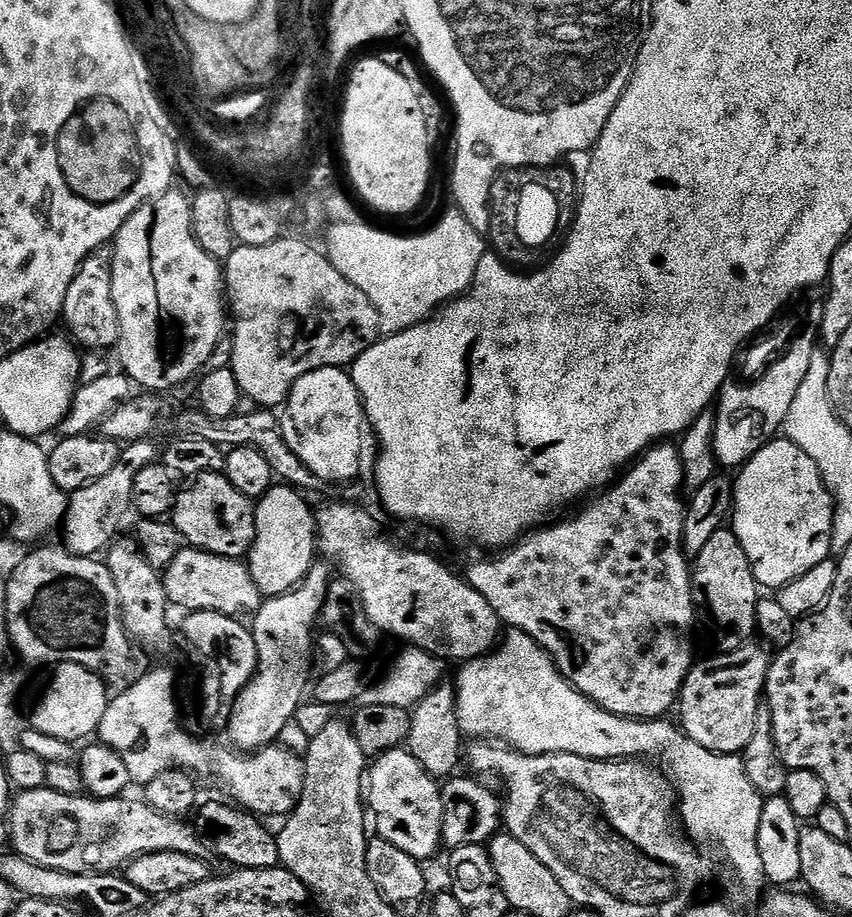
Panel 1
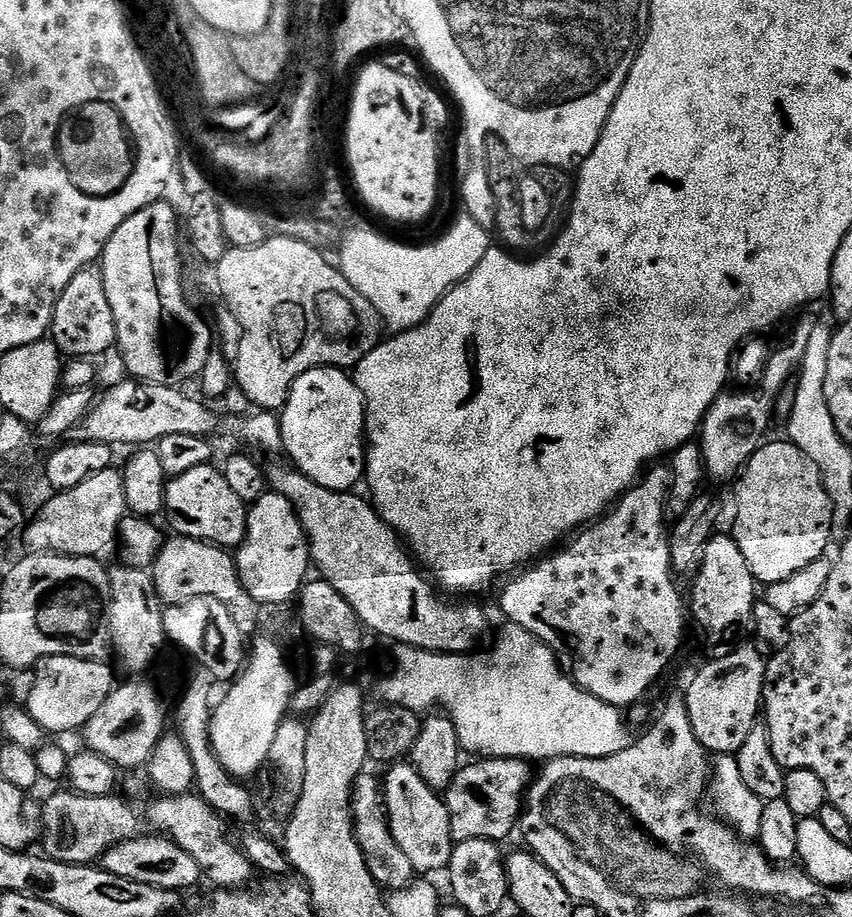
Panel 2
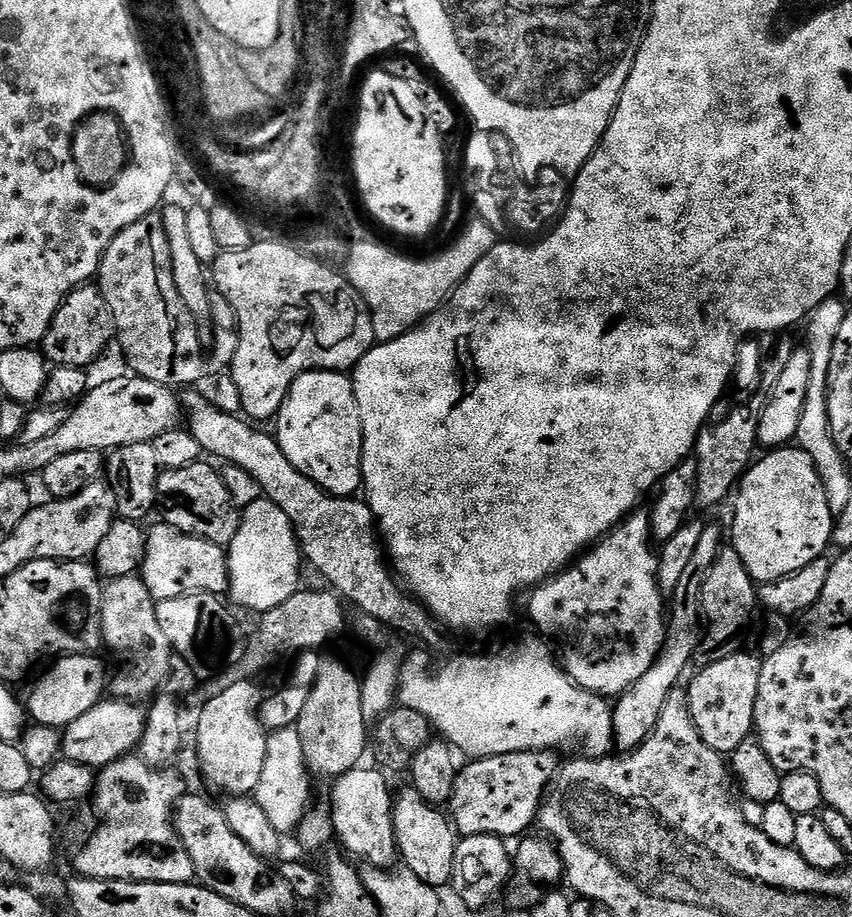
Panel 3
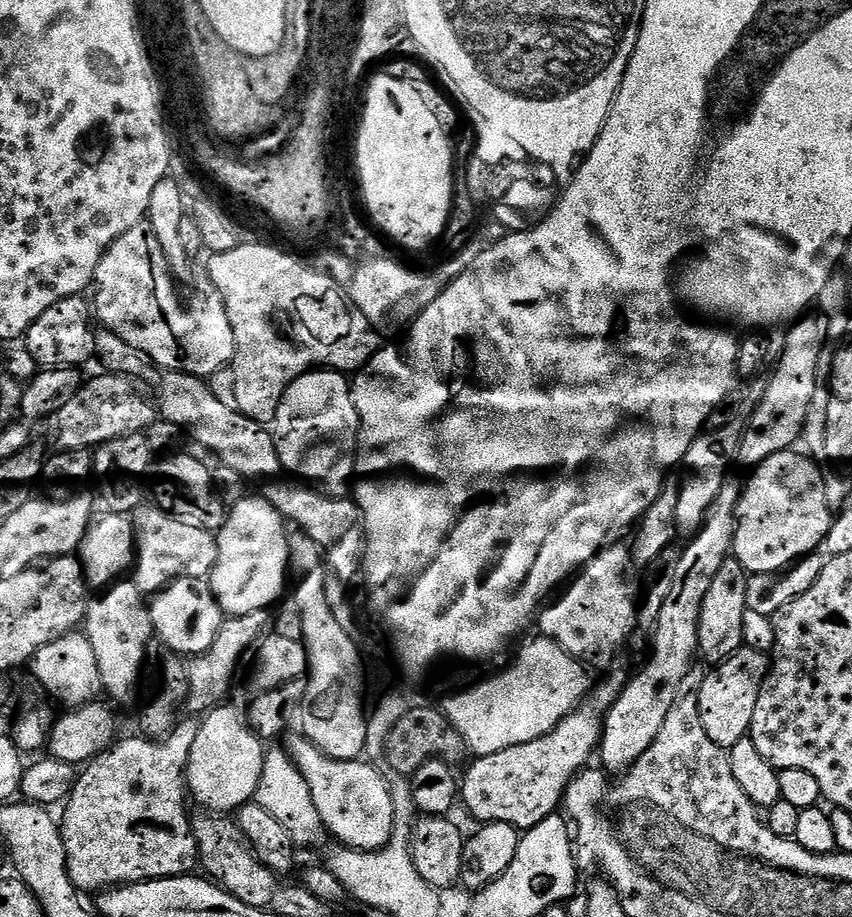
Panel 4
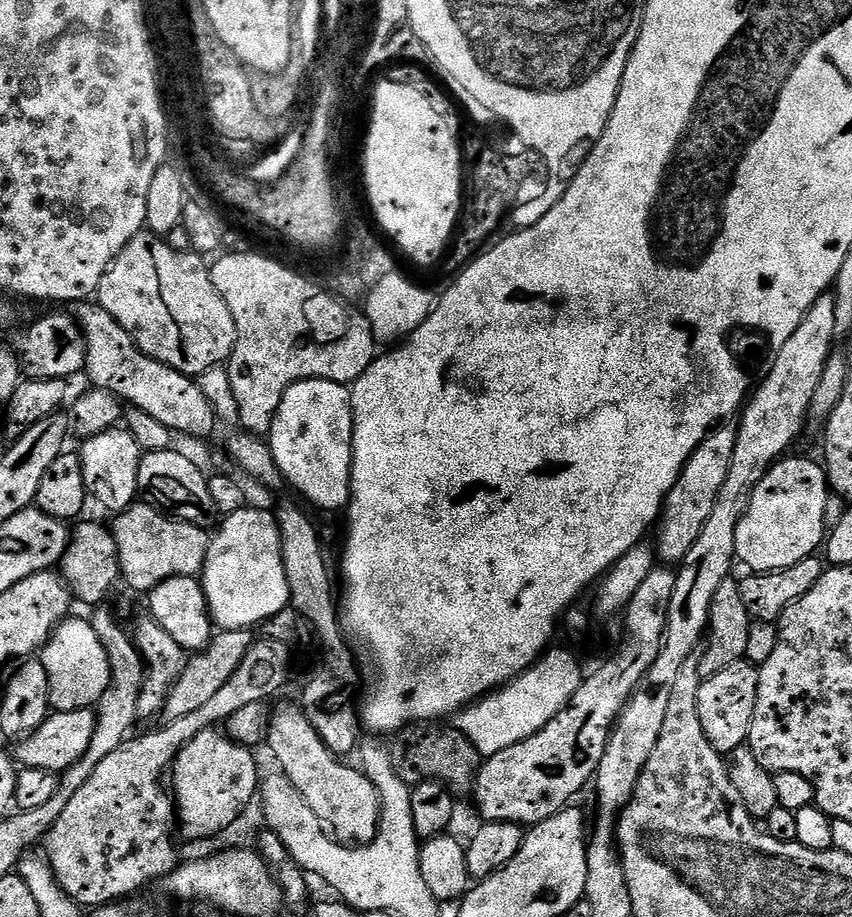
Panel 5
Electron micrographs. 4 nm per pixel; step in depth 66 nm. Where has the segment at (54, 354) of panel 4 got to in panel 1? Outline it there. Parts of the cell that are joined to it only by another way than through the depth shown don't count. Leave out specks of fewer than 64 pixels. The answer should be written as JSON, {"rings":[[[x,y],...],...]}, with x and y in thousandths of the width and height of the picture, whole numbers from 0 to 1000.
{"rings":[[[130,274],[108,275],[96,286],[92,299],[77,316],[74,349],[76,356],[80,357],[79,365],[95,381],[128,382],[127,379],[137,378],[141,369],[141,352],[138,351],[138,338],[134,334]]]}

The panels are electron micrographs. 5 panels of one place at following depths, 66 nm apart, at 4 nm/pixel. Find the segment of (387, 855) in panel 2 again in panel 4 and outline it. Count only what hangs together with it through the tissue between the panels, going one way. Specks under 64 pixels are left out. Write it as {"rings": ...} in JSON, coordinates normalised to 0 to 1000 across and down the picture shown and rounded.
{"rings":[[[356,800],[342,803],[337,804],[339,807],[336,810],[338,826],[345,835],[350,835],[354,848],[359,848],[359,857],[364,857],[371,885],[378,892],[381,904],[386,908],[391,907],[403,924],[417,925],[420,929],[441,929],[452,925],[458,918],[465,895],[460,860],[455,858],[452,843],[446,843],[440,832],[423,827],[387,827]]]}

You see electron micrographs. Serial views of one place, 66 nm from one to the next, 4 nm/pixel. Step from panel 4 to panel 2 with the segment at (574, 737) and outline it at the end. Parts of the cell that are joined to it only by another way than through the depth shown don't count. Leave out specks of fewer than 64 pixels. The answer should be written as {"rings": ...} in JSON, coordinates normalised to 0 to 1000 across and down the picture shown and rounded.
{"rings":[[[563,827],[560,830],[560,833],[546,832],[520,865],[521,875],[528,883],[531,914],[535,918],[542,916],[592,918],[600,907],[607,906],[610,888],[617,876],[617,865],[627,850],[627,838],[621,830],[600,827]]]}

